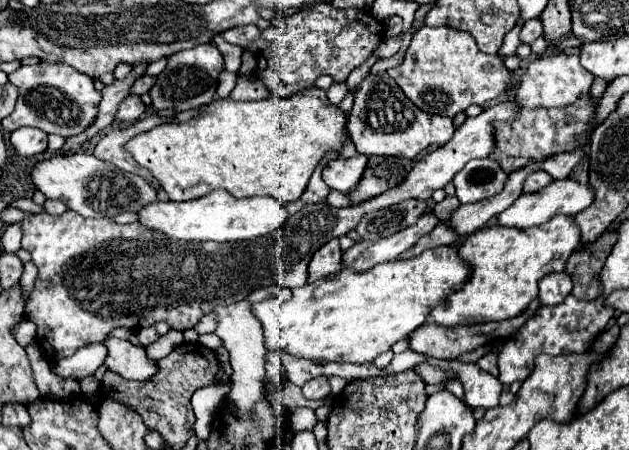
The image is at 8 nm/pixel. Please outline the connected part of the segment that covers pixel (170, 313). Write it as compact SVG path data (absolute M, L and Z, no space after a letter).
M510 101L486 109L478 117L468 117L464 125L456 129L452 141L418 161L398 187L380 197L376 195L376 199L368 199L368 203L344 209L322 209L322 203L304 205L302 211L284 221L284 227L252 241L184 243L168 239L164 233L152 231L140 223L118 225L108 217L86 219L74 211L62 215L32 215L20 223L24 231L22 247L30 251L32 263L38 267L24 317L36 323L38 345L46 359L56 363L58 359L70 357L80 347L102 341L116 327L138 331L166 321L172 329L186 331L196 327L214 307L242 301L260 287L302 287L306 285L306 267L312 255L328 243L328 239L352 231L368 211L392 207L406 199L430 199L432 193L444 189L470 159L488 157L492 153L494 133L490 121L514 121L518 109L520 107Z

